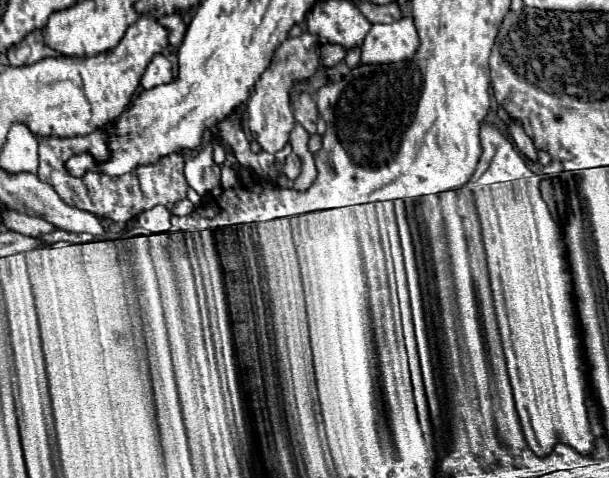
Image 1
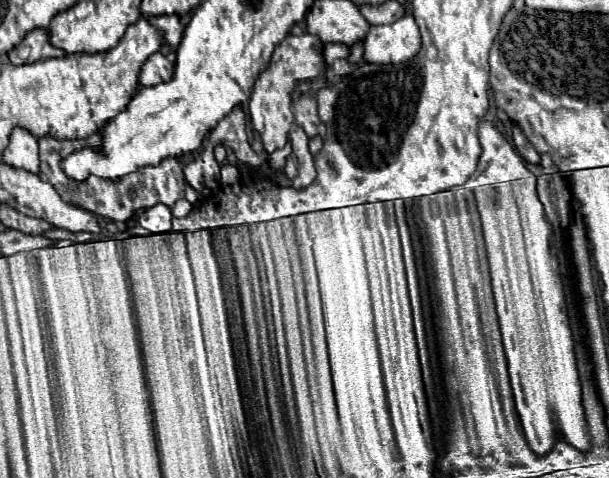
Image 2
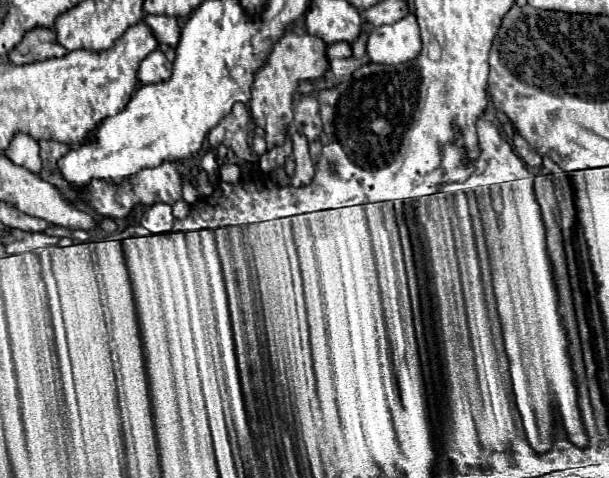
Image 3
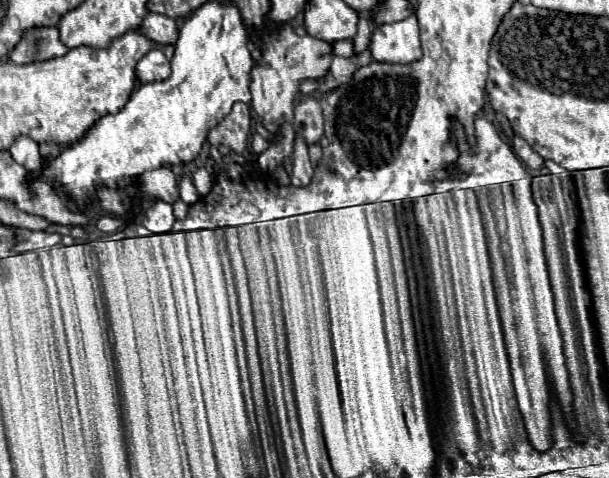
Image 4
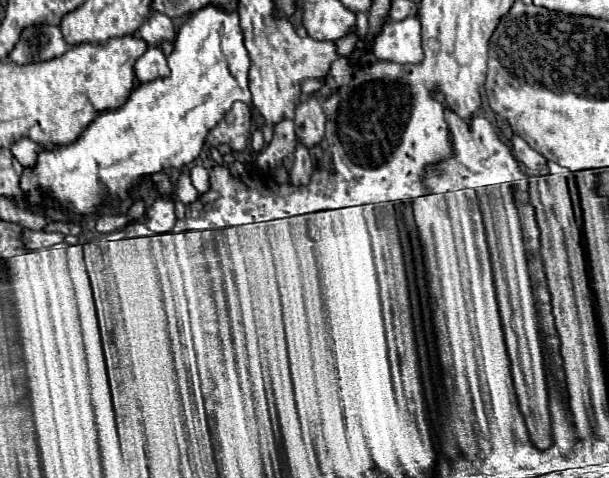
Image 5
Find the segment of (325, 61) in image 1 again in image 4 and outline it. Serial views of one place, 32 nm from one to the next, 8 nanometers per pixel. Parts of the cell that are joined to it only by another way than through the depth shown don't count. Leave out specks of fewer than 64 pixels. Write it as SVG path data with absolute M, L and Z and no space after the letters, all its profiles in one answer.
M338 40L338 42L334 42L334 44L332 44L332 54L334 54L334 56L344 56L344 58L352 56L352 54L354 54L354 50L352 50L352 40Z

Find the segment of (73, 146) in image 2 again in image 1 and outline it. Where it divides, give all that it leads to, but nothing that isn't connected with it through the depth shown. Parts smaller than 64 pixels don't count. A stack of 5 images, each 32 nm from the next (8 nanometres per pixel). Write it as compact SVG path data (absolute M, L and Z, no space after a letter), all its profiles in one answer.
M110 124L104 128L98 128L86 136L76 136L76 138L40 138L40 168L38 168L38 178L50 184L58 196L80 210L92 212L98 218L112 220L118 224L126 224L128 220L136 218L140 212L154 208L154 206L164 206L168 210L174 208L176 202L186 198L188 192L188 182L184 178L184 164L186 158L182 152L172 152L168 156L162 156L154 164L144 164L138 166L136 170L124 174L124 176L108 176L102 172L86 172L84 176L76 178L64 168L64 160L68 156L76 156L76 152L92 152L92 158L96 164L102 164L112 156L108 152L108 136L112 134Z

